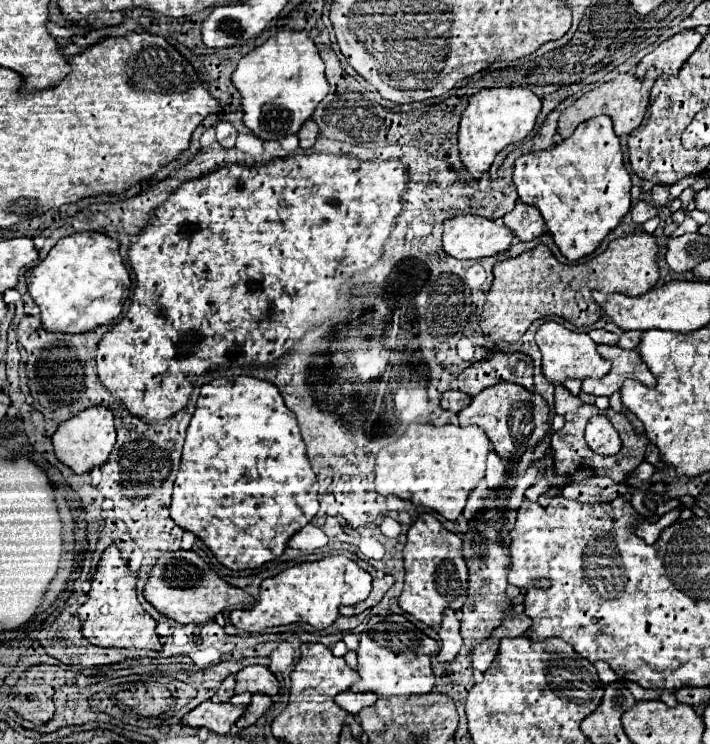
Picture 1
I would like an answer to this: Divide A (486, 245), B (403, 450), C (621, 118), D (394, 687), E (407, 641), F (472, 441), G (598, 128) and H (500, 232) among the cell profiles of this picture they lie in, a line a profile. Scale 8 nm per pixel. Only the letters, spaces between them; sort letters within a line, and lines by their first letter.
A H
B F
C
D E
G

